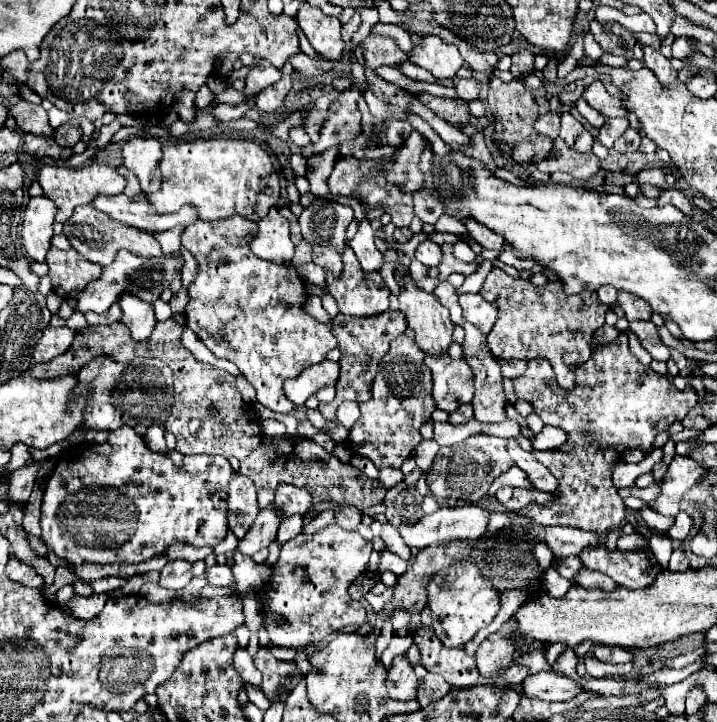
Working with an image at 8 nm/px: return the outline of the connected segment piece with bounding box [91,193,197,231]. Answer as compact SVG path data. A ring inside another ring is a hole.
M125 193L113 197L95 197L91 205L103 211L105 215L113 217L113 221L121 221L145 231L165 231L165 229L173 229L175 225L187 227L197 219L195 209L191 205L185 205L185 209L177 213L159 215L147 203L143 193L139 193L135 199L129 199Z

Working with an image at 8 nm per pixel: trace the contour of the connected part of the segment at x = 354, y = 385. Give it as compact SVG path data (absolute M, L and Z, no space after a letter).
M385 311L377 317L347 317L347 315L339 313L331 321L331 325L333 325L333 335L339 341L337 347L341 351L341 359L339 359L341 375L337 381L335 399L331 403L319 403L319 411L323 413L323 417L329 423L335 423L337 421L337 407L343 401L369 401L373 377L379 369L381 357L385 357L389 343L407 329L407 321L401 311Z

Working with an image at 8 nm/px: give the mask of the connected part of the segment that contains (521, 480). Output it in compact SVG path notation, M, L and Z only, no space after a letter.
M513 465L509 471L505 471L503 475L499 475L493 481L493 485L489 489L489 495L493 495L499 487L505 487L505 485L509 485L509 487L521 487L521 489L533 489L533 483L525 475L525 471L521 471L517 465Z

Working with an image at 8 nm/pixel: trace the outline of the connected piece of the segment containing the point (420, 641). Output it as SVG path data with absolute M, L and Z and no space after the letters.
M421 625L413 631L413 643L419 647L421 665L429 673L441 675L453 687L471 687L479 681L475 659L463 649L447 649L441 645L433 629Z

